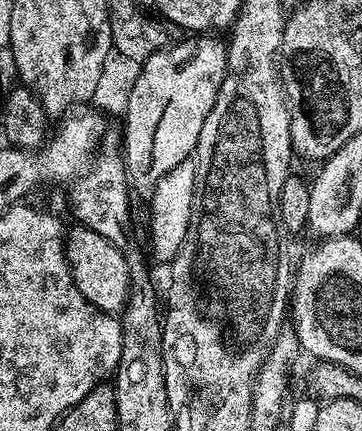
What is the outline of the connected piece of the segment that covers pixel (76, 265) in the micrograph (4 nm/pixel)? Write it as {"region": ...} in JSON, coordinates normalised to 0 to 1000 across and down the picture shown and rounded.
{"region":[[[202,524],[185,538],[177,559],[177,585],[188,599],[188,622],[204,643],[204,661],[249,708],[276,722],[301,726],[340,724],[354,708],[354,682],[365,668],[359,624],[343,589],[323,578],[282,541],[260,541],[260,531]]]}

